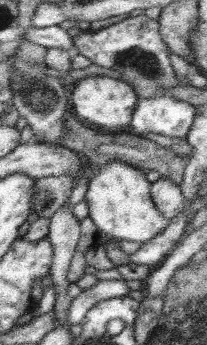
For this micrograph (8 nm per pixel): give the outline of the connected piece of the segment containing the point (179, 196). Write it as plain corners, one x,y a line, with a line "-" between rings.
159,178
151,183
150,194
157,210
167,218
175,218
183,209
190,206
180,186
167,178

